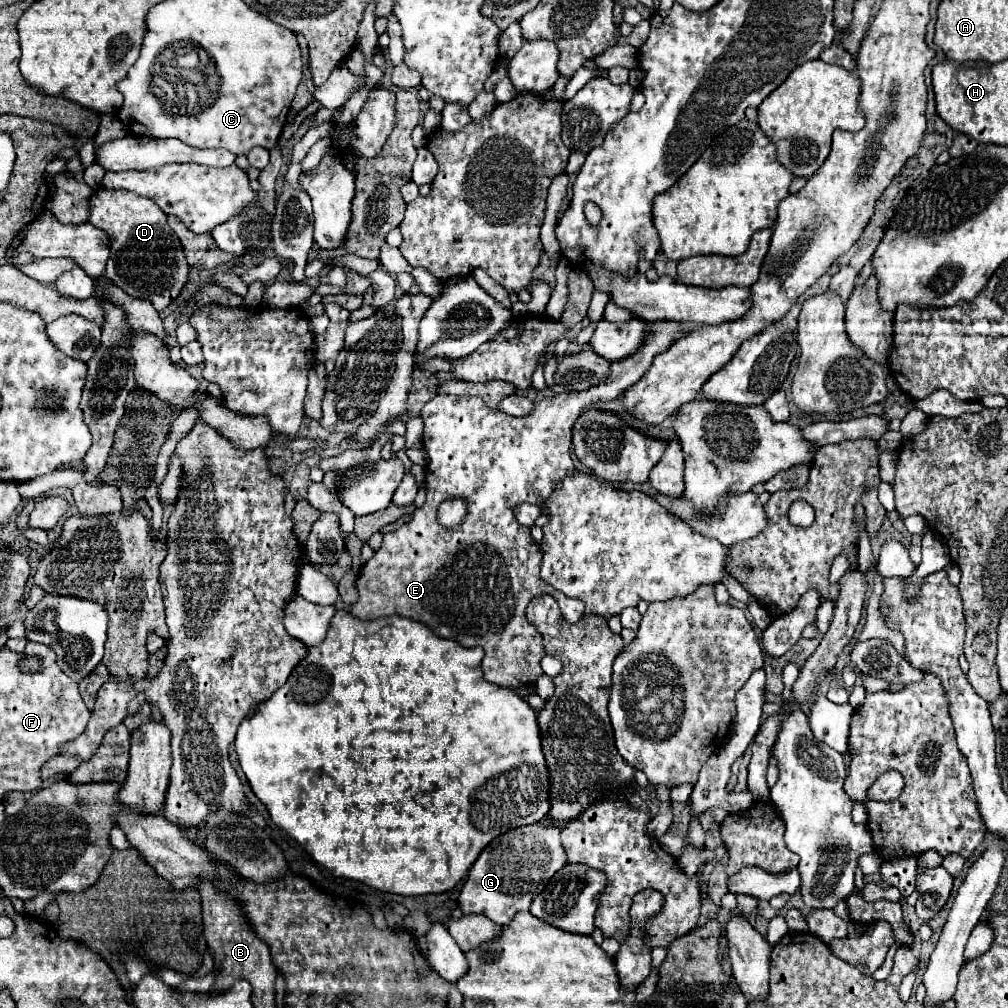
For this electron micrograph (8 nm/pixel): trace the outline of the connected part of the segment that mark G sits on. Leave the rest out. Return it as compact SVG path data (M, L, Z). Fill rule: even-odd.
M535 823L511 829L499 835L493 845L487 845L469 869L467 883L459 895L459 905L463 913L483 913L497 925L507 925L515 917L515 913L529 911L533 897L545 889L549 877L553 877L567 861L567 855L559 841L559 831L561 829L555 825ZM499 841L507 845L497 845Z

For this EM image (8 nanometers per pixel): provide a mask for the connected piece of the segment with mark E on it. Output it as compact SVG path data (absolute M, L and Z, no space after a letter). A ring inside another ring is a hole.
M647 323L647 327L651 327L651 339L647 339L647 343L643 343L643 347L639 347L631 359L611 363L611 375L607 375L603 383L587 391L569 391L545 397L527 417L511 417L499 409L489 409L479 397L435 395L431 401L427 401L421 409L421 419L425 423L423 447L429 455L429 465L425 471L427 501L423 507L413 511L409 523L383 535L385 541L381 549L363 565L357 577L355 587L359 599L349 605L349 613L363 621L391 615L415 619L431 627L431 631L435 631L439 637L453 637L463 647L481 647L485 651L483 675L489 683L511 689L535 685L543 675L539 663L545 649L539 631L525 617L529 601L533 597L551 595L559 603L561 615L567 623L579 621L585 615L585 607L583 601L571 599L549 583L543 583L539 577L541 549L531 541L529 527L515 523L513 507L519 503L541 505L551 495L555 485L575 469L571 461L571 427L587 407L619 397L625 389L639 381L641 375L645 375L655 355L693 331L693 327L687 323ZM447 499L463 499L467 503L467 519L453 529L445 529L437 521L437 509Z

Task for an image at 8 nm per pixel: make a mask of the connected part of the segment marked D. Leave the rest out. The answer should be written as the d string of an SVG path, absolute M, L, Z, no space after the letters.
M99 189L89 199L89 223L107 233L111 255L105 277L135 299L147 299L163 311L187 283L187 259L175 231L167 225L167 215L149 199L131 191Z

